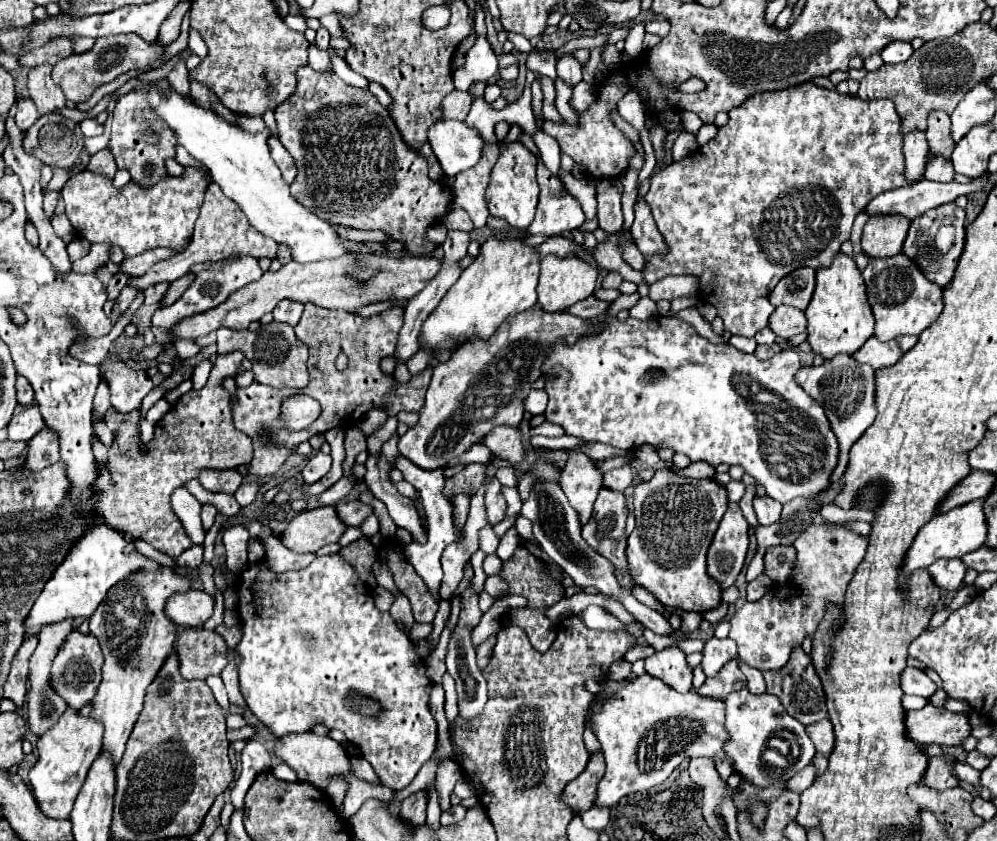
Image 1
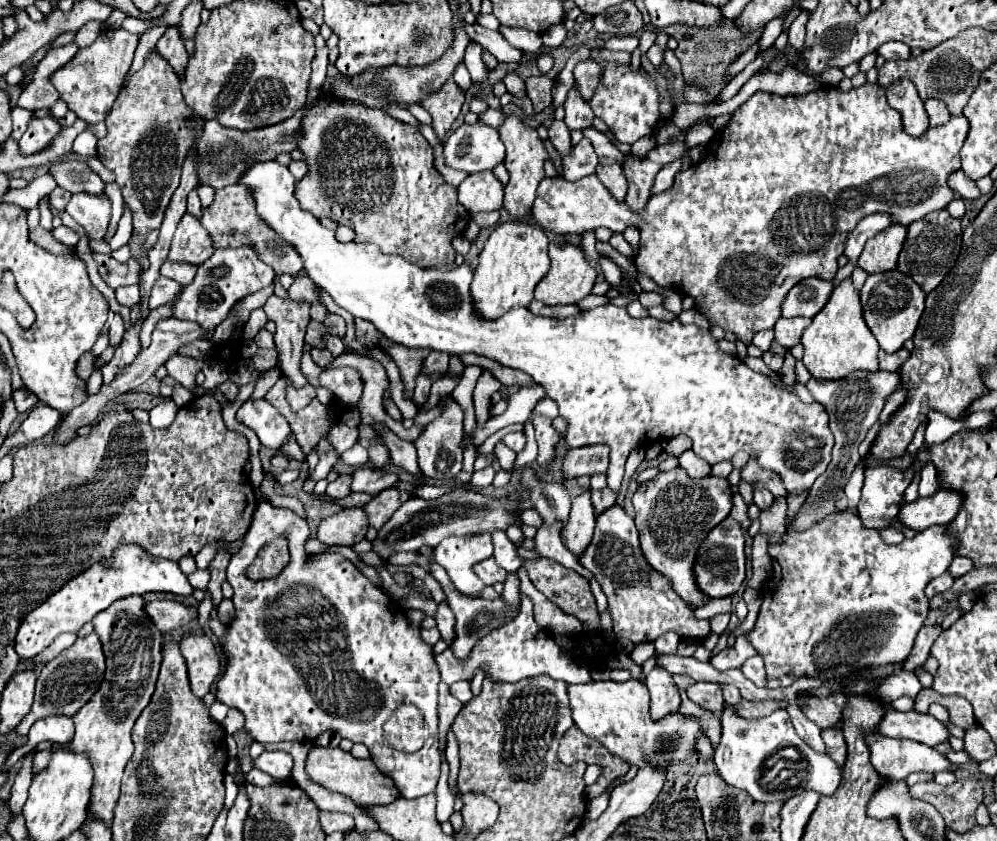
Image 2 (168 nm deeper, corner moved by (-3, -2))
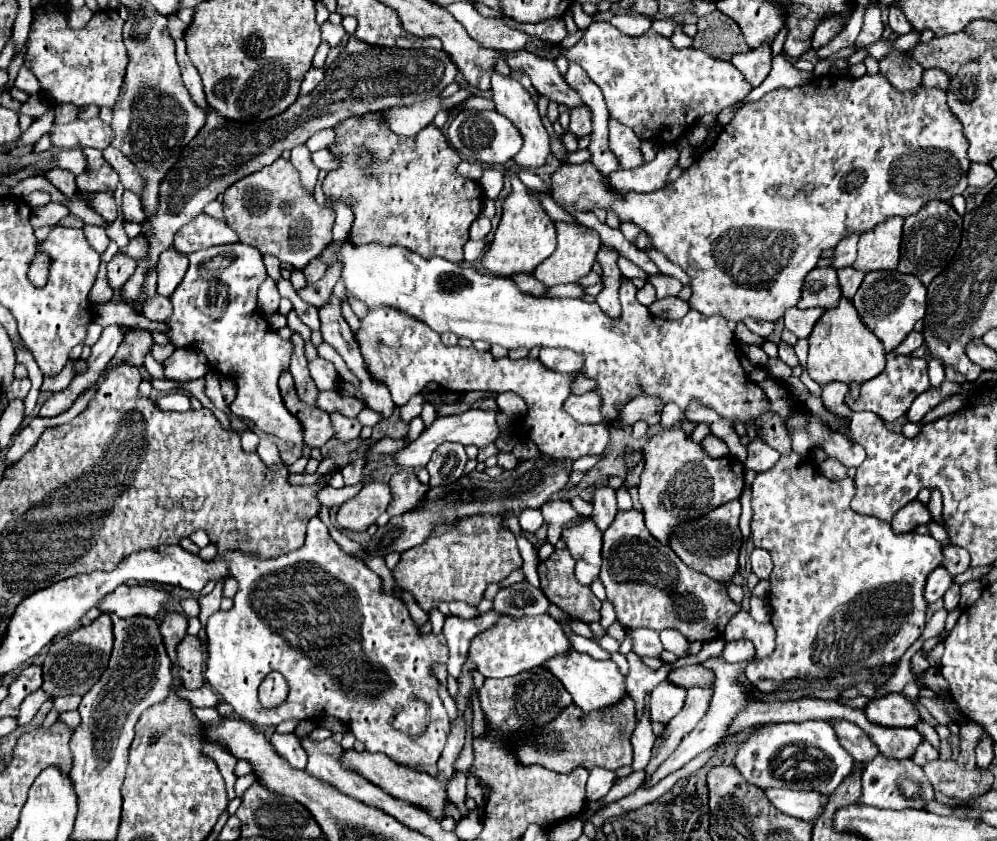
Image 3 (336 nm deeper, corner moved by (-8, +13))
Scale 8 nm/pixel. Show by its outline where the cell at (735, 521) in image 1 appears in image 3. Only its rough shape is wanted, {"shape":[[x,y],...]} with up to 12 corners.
{"shape":[[738,500],[674,532],[670,548],[716,582],[738,572]]}

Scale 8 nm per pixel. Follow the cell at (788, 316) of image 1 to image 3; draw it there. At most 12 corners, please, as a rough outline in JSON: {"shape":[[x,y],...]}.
{"shape":[[822,308],[800,310],[784,314],[786,330],[808,338]]}

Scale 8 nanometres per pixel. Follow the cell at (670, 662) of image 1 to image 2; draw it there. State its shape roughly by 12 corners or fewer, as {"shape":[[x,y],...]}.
{"shape":[[655,667],[647,675],[651,719],[677,713],[679,689]]}

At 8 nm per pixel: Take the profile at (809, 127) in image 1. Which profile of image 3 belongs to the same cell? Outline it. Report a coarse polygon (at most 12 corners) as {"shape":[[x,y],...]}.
{"shape":[[944,92],[744,104],[676,182],[552,198],[642,228],[706,316],[776,322],[826,248],[968,186]]}

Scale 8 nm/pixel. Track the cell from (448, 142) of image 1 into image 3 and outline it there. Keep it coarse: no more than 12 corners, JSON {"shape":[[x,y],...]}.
{"shape":[[458,112],[448,140],[462,160],[506,164],[522,148],[506,116]]}

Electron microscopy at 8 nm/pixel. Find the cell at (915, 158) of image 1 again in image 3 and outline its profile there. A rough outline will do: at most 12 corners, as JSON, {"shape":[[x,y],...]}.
{"shape":[[902,52],[880,60],[880,72],[900,92],[922,86],[922,66]]}

